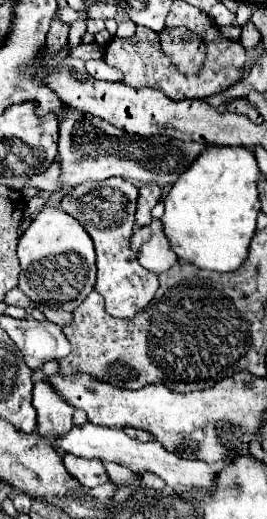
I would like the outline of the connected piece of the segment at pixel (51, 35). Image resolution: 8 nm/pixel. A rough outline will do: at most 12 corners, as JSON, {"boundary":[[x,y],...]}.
{"boundary":[[55,17],[47,33],[51,55],[67,45],[69,25]]}

